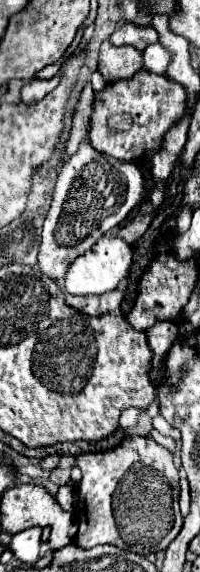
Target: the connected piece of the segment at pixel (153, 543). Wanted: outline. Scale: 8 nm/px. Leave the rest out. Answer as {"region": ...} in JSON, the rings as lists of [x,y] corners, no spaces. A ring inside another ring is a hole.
{"region":[[[131,435],[123,439],[123,443],[113,451],[75,455],[75,465],[83,473],[83,479],[77,487],[77,495],[85,505],[81,513],[85,525],[79,525],[73,541],[77,547],[89,549],[93,545],[107,543],[119,549],[135,551],[139,555],[149,555],[167,549],[167,545],[177,537],[183,523],[183,517],[179,513],[179,473],[173,463],[173,455],[165,447],[155,443],[151,437]]]}

